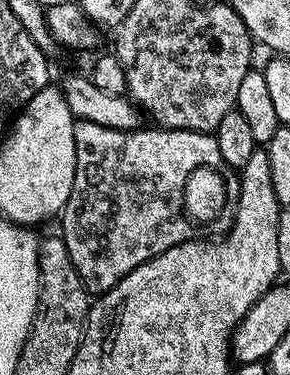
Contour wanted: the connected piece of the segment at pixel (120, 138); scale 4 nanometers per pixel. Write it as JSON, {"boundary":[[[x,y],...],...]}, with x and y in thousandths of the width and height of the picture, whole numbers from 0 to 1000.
{"boundary":[[[266,320],[259,328],[252,501],[203,592],[238,683],[303,787],[355,787],[472,709],[617,653],[624,643],[662,637],[666,597],[638,568],[645,496],[672,459],[748,461],[772,445],[762,400],[731,355],[517,339],[410,349],[293,320]]]}

